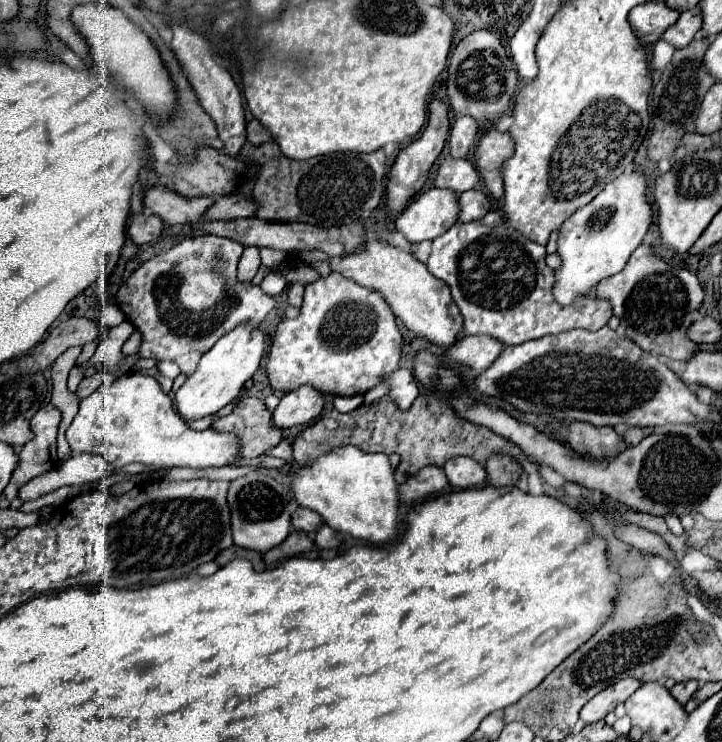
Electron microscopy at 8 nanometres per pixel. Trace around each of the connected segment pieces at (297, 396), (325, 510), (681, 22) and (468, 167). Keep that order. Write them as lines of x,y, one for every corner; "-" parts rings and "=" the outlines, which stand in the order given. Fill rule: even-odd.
300,387
286,393
280,399
280,405
272,413
272,423
278,429
290,429
296,425
308,425
324,409
322,393
314,387
=
354,445
338,447
328,455
316,459
310,467
302,467
300,473
292,473
292,489
298,505
310,507
320,513
324,523
336,531
348,533
356,539
364,539
372,545
384,545
398,535
398,485
394,481
394,469
384,453
362,453
=
692,7
690,11
684,11
680,15
680,19
670,29
666,29
660,39
672,43
676,49
682,49
682,47
686,47
696,37
700,25
702,25
700,9
=
450,159
450,161
442,161
436,177
434,177
434,185
436,187
444,187
450,189
454,193
462,193
468,189
474,189
478,185
478,171
474,169
474,165
468,159

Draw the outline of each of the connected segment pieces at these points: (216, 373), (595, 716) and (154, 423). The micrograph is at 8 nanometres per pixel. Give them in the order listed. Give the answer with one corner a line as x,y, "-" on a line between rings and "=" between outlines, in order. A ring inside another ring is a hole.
238,325
224,337
216,341
216,345
202,355
200,365
192,377
186,379
186,383
176,391
176,409
186,421
202,419
208,415
214,415
224,405
236,401
242,385
258,371
260,361
264,357
266,345
264,345
264,331
262,327
252,329
250,325
=
622,679
616,685
600,691
594,699
590,699
590,703
586,703
580,711
580,719
590,725
596,723
600,719
604,719
610,711
614,711
614,707
618,703
624,703
642,683
636,679
=
132,373
116,379
110,385
100,385
92,395
80,401
78,415
74,417
72,425
66,431
66,439
74,453
96,453
102,455
112,467
124,467
128,463
146,463
152,467
222,467
230,465
238,455
238,439
230,433
218,433
214,429
206,431
192,431
186,421
174,411
172,399
160,389
160,383
152,375

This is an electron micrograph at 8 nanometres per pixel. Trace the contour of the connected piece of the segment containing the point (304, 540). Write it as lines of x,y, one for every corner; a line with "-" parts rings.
292,531
286,541
274,549
270,549
268,553
264,553
264,563
266,565
274,565
276,561
300,555
300,553
308,553
314,549
314,539
302,531

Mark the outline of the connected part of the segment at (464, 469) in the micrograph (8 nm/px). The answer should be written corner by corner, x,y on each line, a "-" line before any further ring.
470,457
448,459
444,471
454,489
474,489
474,487
484,487
488,483
484,465
480,465

